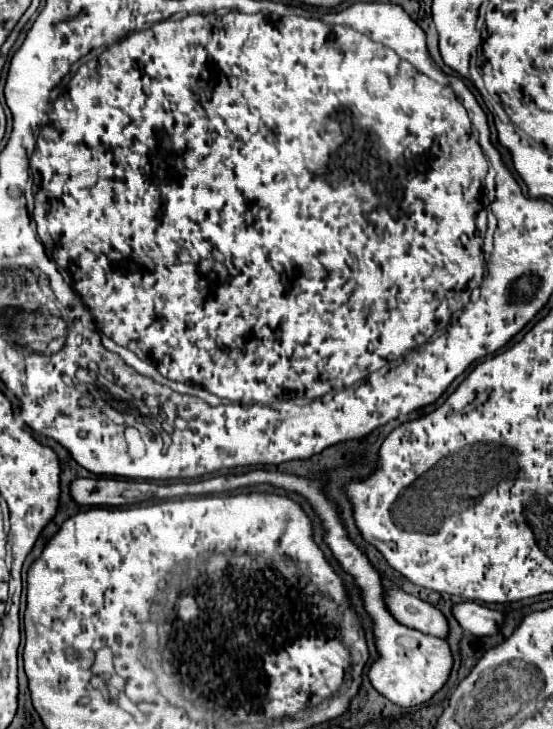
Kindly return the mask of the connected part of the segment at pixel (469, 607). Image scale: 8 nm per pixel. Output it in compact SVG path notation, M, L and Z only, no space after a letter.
M475 601L455 603L453 617L459 621L463 631L477 635L477 637L495 635L503 623L503 615L499 611L493 611L493 609L479 605Z

